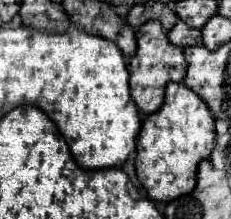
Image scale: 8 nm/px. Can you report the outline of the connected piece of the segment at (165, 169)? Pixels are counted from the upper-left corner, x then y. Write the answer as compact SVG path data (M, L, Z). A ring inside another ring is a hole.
M168 83L166 99L156 113L144 117L136 147L136 173L152 201L172 201L196 187L198 163L208 159L214 149L214 115L206 103L184 83Z

